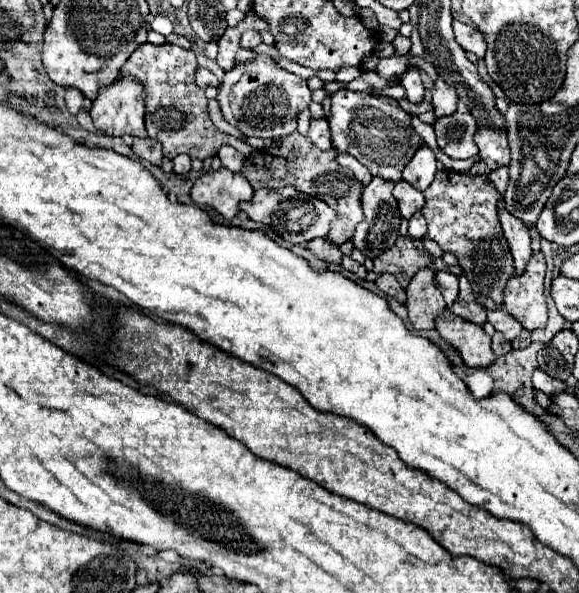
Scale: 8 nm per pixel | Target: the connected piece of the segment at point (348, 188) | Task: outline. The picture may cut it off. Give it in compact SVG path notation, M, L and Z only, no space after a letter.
M299 131L281 137L263 151L253 151L249 157L245 157L245 167L241 169L241 173L249 179L253 189L281 189L293 185L297 191L325 201L331 209L335 209L337 217L341 217L341 221L331 223L327 233L327 239L333 241L333 245L345 243L353 235L357 223L363 219L361 211L363 185L357 179L353 179L353 173L347 167L341 167L337 163L335 149L321 151L309 141L309 137L301 135Z

